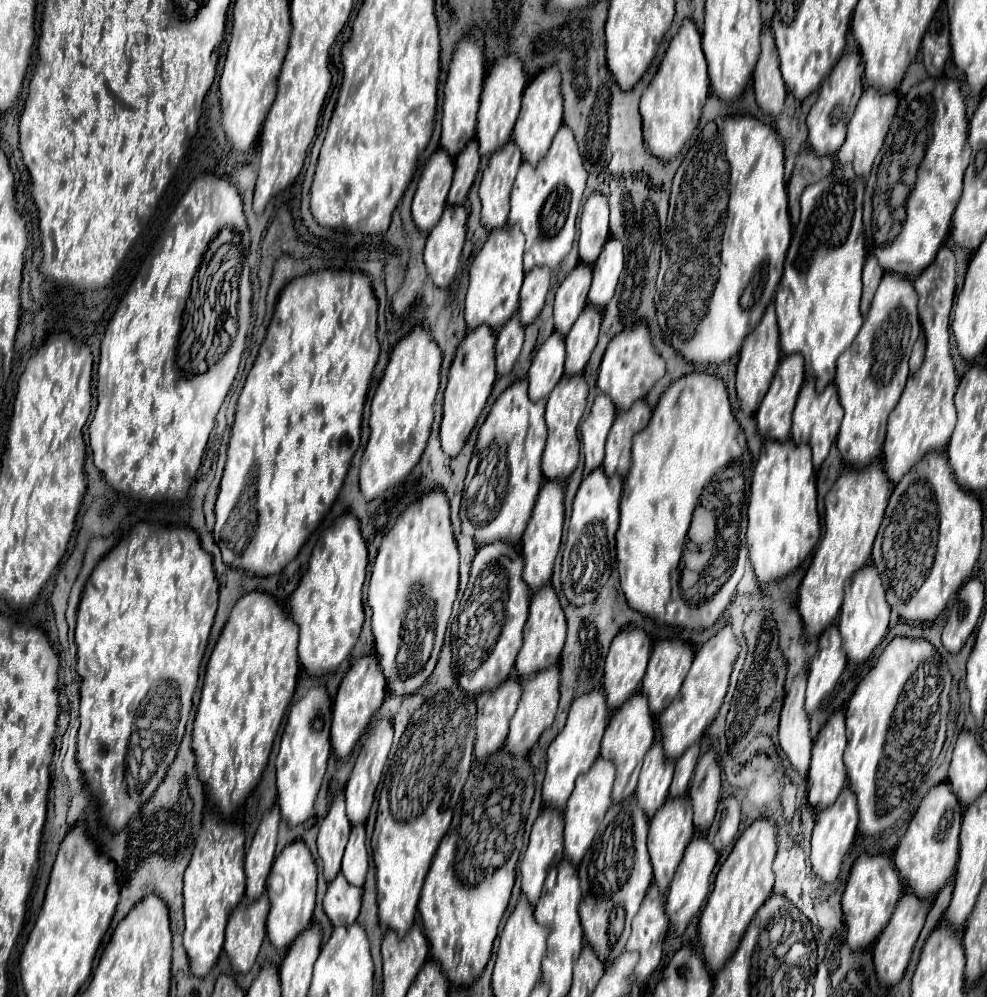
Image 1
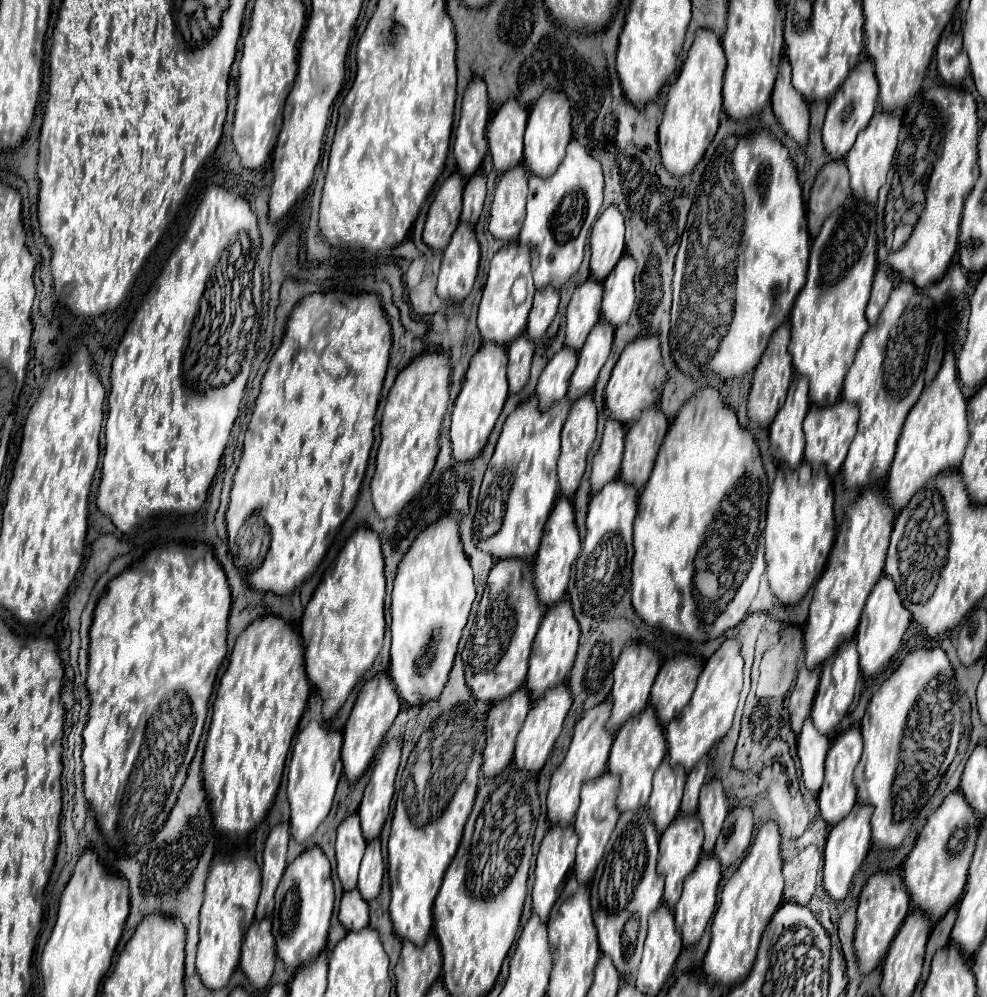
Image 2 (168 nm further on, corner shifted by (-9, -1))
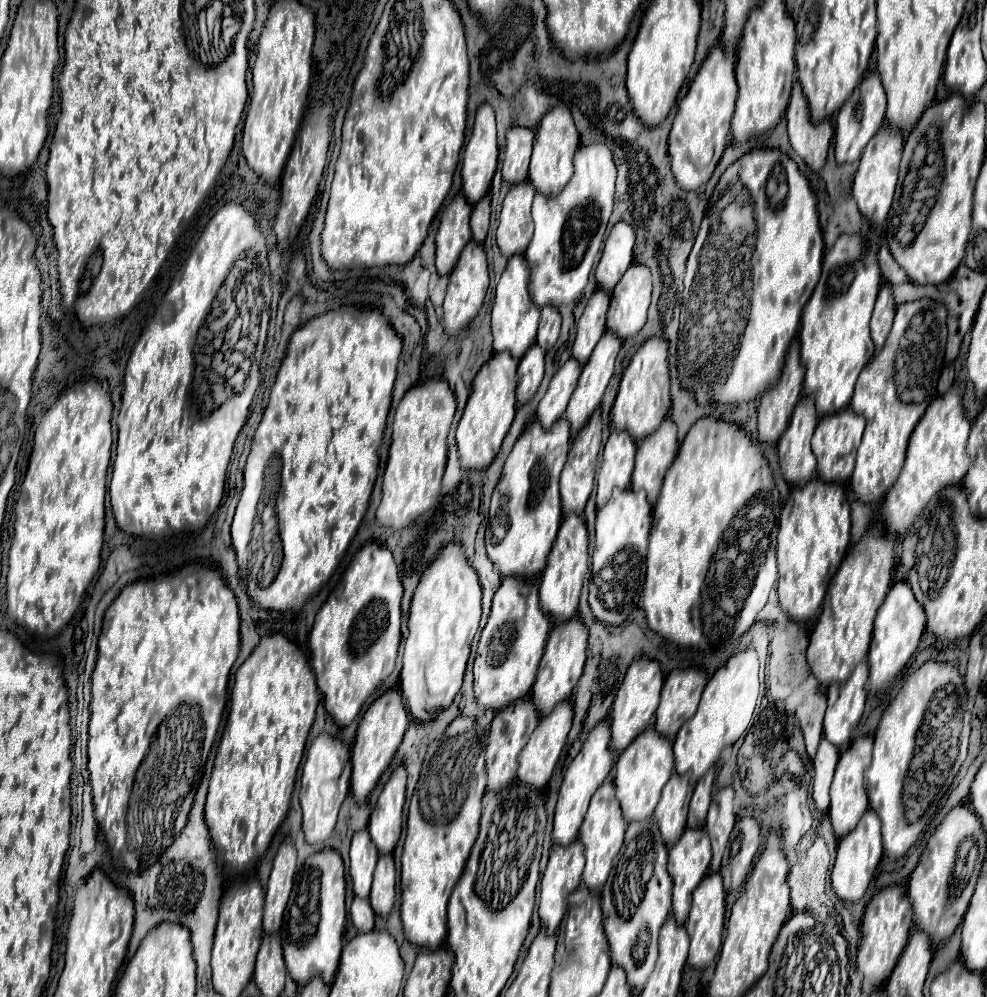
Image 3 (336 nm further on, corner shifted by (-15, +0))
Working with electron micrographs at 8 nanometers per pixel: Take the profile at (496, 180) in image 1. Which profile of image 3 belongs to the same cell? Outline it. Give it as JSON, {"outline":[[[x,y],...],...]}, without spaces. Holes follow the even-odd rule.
{"outline":[[[530,180],[516,184],[504,198],[500,224],[498,224],[498,246],[504,258],[512,258],[516,254],[524,254],[532,236],[534,236],[534,222],[530,216],[532,200],[536,196],[536,188]]]}

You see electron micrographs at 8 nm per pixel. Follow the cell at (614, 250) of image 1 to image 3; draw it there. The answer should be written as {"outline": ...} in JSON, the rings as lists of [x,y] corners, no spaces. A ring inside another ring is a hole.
{"outline":[[[632,264],[612,292],[608,330],[620,340],[636,336],[646,324],[652,296],[652,274],[642,264]]]}

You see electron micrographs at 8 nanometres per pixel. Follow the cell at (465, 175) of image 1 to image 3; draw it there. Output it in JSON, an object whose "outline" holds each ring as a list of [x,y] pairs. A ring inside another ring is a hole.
{"outline":[[[490,196],[482,198],[482,200],[472,208],[470,226],[472,226],[474,240],[476,240],[478,244],[482,244],[484,238],[486,238],[486,234],[488,234],[488,226],[490,226]]]}

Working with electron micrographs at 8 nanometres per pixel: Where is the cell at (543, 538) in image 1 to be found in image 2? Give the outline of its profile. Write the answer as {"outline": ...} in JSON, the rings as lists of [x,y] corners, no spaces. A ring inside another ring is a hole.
{"outline":[[[560,497],[544,527],[544,537],[540,541],[540,549],[536,553],[536,565],[534,565],[534,585],[538,591],[538,599],[544,605],[550,607],[562,601],[566,587],[568,587],[572,563],[578,559],[578,555],[580,555],[580,537],[578,537],[578,529],[574,523],[574,507],[568,499]]]}

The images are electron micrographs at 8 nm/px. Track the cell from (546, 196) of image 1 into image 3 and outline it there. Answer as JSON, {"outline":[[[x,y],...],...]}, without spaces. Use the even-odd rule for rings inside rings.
{"outline":[[[604,144],[582,146],[574,156],[574,176],[558,196],[538,194],[532,206],[534,218],[534,238],[526,250],[526,260],[532,266],[530,274],[530,296],[534,304],[542,306],[560,306],[570,304],[580,298],[594,258],[600,252],[608,220],[614,206],[614,184],[616,184],[616,166],[612,152]]]}

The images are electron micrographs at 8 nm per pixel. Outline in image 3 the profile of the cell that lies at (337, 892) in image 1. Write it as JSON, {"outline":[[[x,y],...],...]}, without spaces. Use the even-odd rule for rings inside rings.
{"outline":[[[354,898],[352,908],[350,908],[350,916],[352,916],[352,922],[358,928],[358,932],[370,932],[374,928],[376,914],[374,914],[374,910],[370,906],[370,900]]]}

